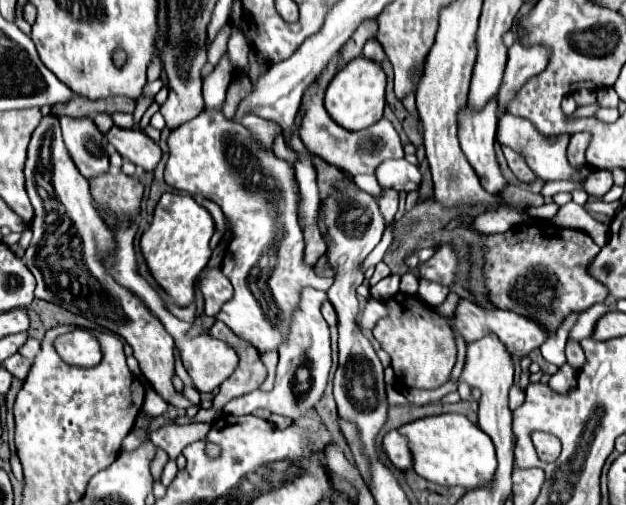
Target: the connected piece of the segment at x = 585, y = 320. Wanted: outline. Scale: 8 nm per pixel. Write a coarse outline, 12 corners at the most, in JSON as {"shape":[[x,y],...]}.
{"shape":[[596,304],[582,312],[570,338],[592,336],[598,322],[610,308]]}

